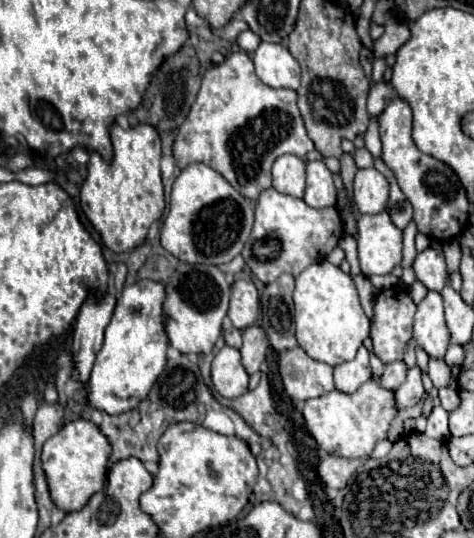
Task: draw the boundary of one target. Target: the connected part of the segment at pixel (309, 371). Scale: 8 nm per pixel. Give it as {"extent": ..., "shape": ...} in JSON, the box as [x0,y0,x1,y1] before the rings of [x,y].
{"extent":[279,347,335,401],"shape":[[[301,347],[279,355],[279,373],[293,401],[305,401],[335,389],[333,367],[311,359]]]}

